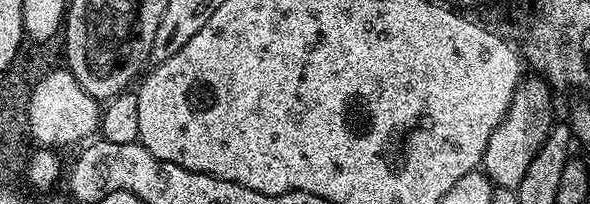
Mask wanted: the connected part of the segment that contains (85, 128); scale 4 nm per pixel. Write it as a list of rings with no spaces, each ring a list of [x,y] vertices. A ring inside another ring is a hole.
[[[67,70],[46,71],[29,93],[29,134],[41,146],[85,142],[98,131],[101,108],[98,101]],[[93,132],[93,134],[92,134]],[[90,135],[90,136],[89,136]],[[89,136],[89,137],[88,137]]]

